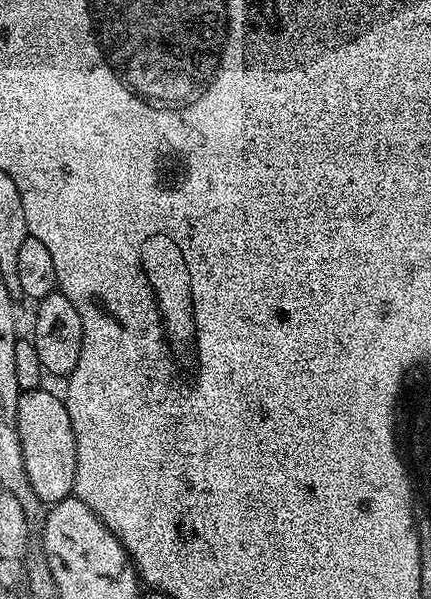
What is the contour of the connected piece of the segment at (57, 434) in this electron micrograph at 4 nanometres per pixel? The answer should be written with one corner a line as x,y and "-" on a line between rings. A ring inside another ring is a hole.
47,387
23,390
18,399
16,422
18,439
22,443
22,459
26,463
26,475
30,479
30,487
34,487
34,495
38,495
38,499
48,507
73,496
78,455
70,411
64,405
64,397
51,393

